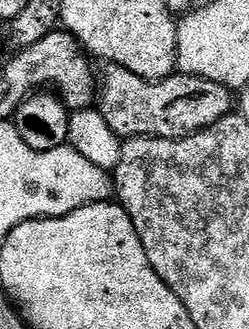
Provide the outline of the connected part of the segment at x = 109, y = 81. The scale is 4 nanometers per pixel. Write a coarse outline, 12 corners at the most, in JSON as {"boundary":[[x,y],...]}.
{"boundary":[[98,70],[122,140],[185,138],[233,113],[233,91],[177,72]]}

